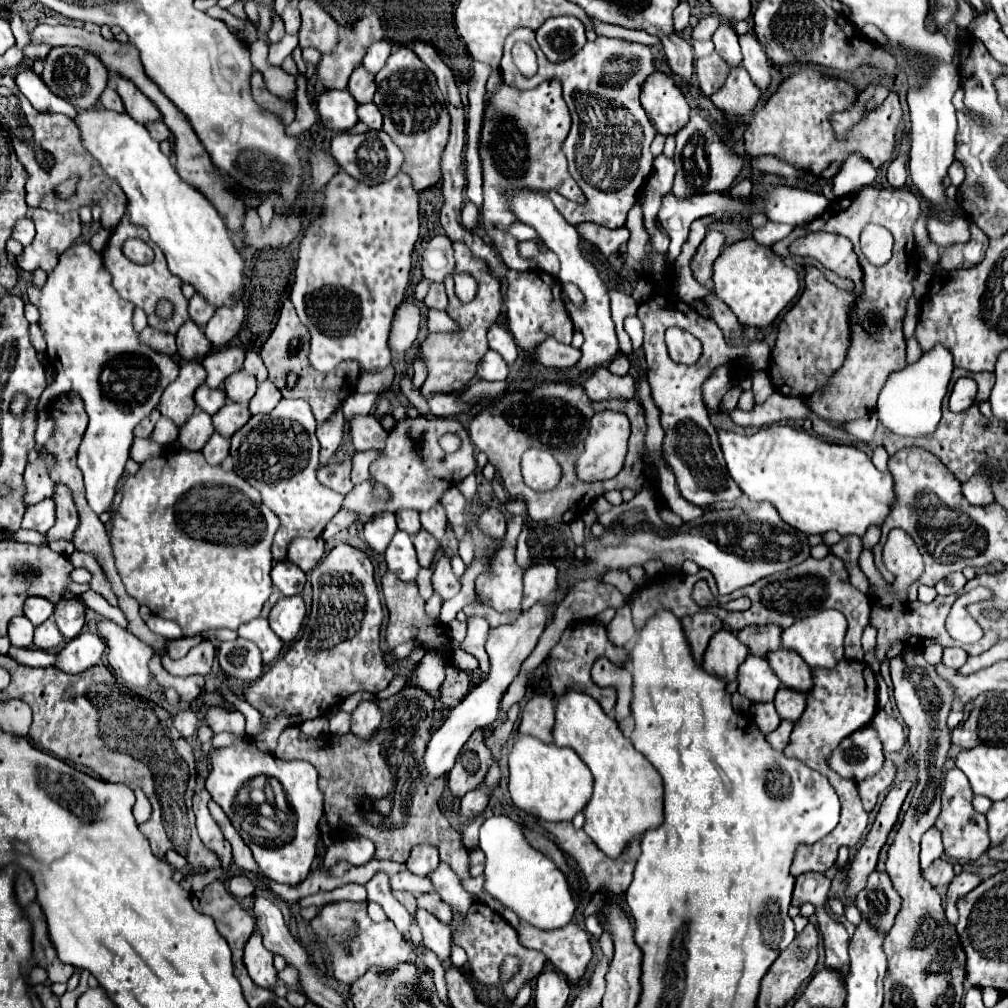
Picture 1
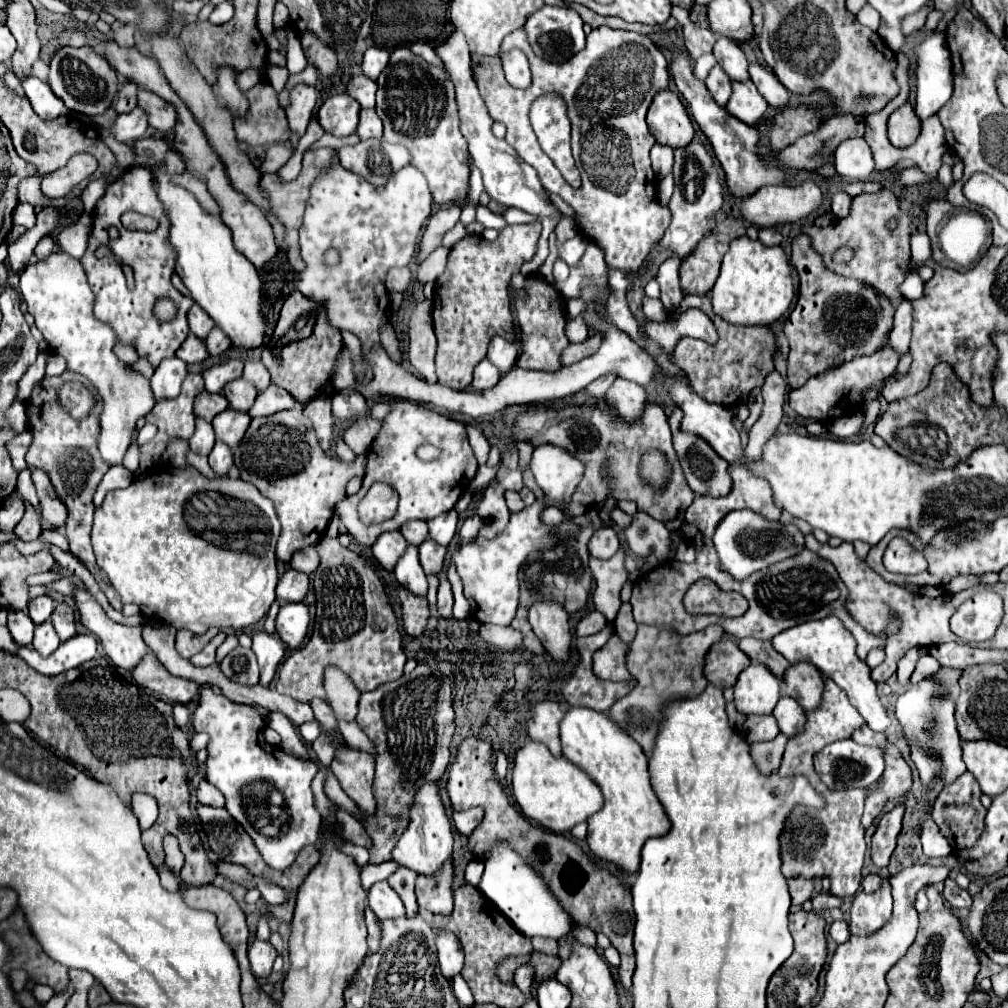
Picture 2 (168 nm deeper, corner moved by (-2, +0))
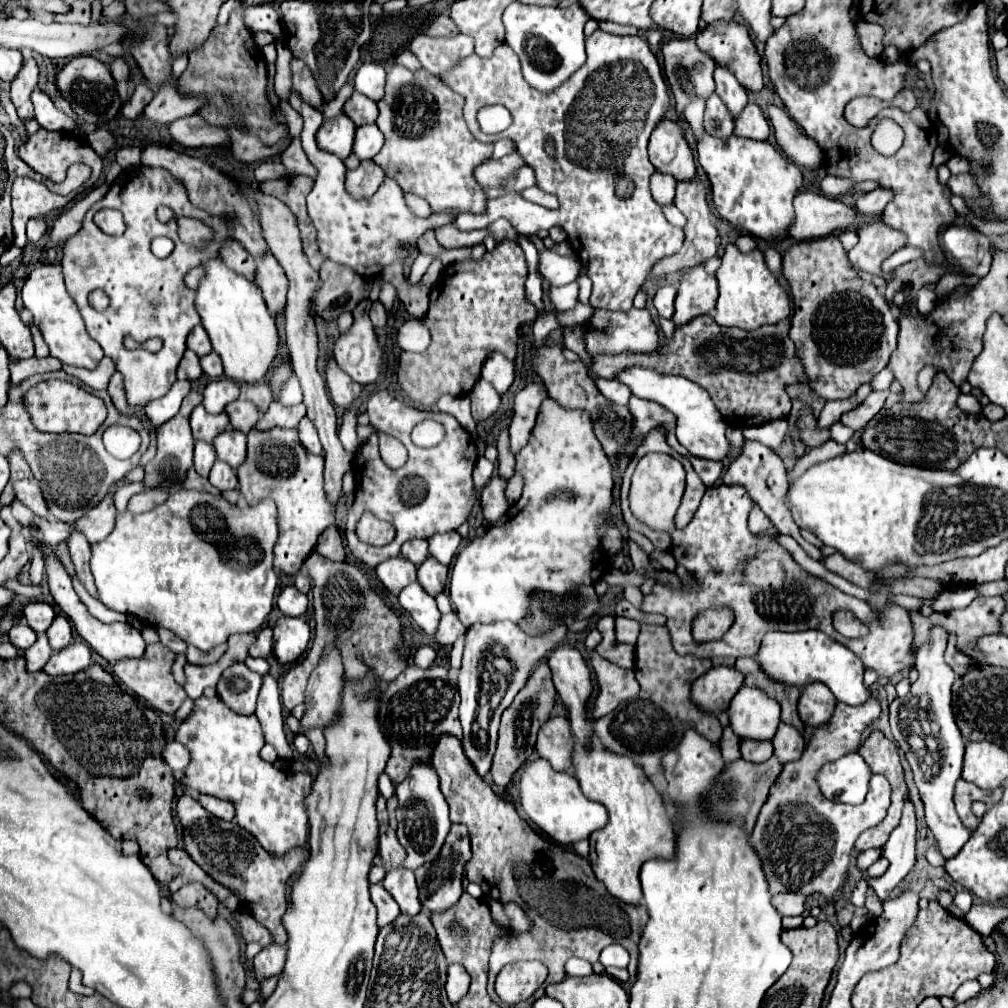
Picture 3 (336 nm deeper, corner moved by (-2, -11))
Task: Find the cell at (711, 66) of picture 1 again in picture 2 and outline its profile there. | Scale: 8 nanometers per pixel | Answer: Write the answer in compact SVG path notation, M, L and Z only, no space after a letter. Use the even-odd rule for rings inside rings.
M714 65L710 69L708 79L706 79L706 87L712 93L714 101L724 107L726 101L728 101L728 97L730 97L730 93L732 93L732 87L730 87L730 79L728 79L726 71L720 65Z

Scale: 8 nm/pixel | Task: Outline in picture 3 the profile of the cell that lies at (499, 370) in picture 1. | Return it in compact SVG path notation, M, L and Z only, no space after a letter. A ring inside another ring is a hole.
M482 378L474 384L474 388L470 392L470 400L472 400L472 418L476 422L490 418L500 406L498 392L494 392L492 384L486 384L486 380L482 380Z

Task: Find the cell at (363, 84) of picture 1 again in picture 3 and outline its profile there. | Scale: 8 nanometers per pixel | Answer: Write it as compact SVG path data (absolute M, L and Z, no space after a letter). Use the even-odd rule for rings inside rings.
M354 92L352 98L346 100L344 104L344 114L356 124L356 126L364 126L364 124L372 124L378 118L378 106L376 102L372 102L370 98Z

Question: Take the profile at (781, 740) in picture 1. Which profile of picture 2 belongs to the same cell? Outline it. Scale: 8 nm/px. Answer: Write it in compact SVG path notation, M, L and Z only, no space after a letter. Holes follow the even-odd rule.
M778 733L776 739L772 739L772 741L752 745L752 749L750 749L752 757L754 757L758 769L762 769L762 773L772 773L772 771L776 771L780 767L786 741L788 741L786 735Z

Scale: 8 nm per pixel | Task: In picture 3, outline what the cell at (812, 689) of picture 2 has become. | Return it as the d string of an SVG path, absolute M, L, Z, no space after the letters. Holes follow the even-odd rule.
M814 682L814 684L808 684L806 688L802 688L798 712L806 726L826 724L832 718L834 708L836 708L836 698L824 684Z

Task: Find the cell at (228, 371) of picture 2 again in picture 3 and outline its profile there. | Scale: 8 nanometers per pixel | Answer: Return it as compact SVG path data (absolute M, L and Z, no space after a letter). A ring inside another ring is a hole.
M226 378L214 380L204 388L204 400L202 406L210 412L210 414L220 414L224 412L226 404L234 402L240 396L240 388Z

